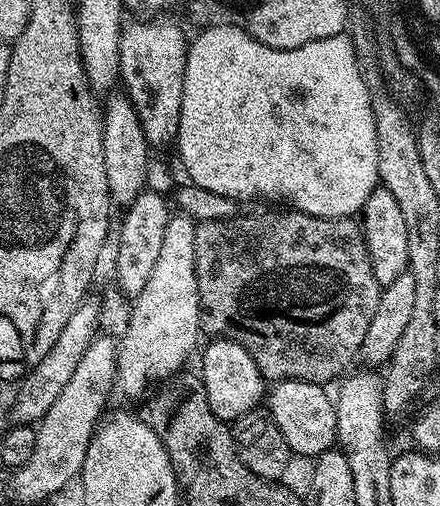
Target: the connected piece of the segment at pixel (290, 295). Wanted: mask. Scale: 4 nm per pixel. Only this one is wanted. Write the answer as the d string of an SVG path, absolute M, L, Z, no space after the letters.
M290 208L280 210L283 210L280 214L246 214L243 212L234 218L209 220L196 225L195 275L197 276L197 292L201 311L201 330L204 335L211 334L207 336L227 338L230 342L241 344L241 348L245 348L245 352L253 356L253 364L257 364L265 380L270 380L272 383L301 380L302 382L327 384L330 378L338 379L344 373L342 370L362 351L365 332L369 332L369 324L373 324L373 312L377 312L377 300L381 287L373 276L366 240L363 238L363 227L354 217L318 218Z

